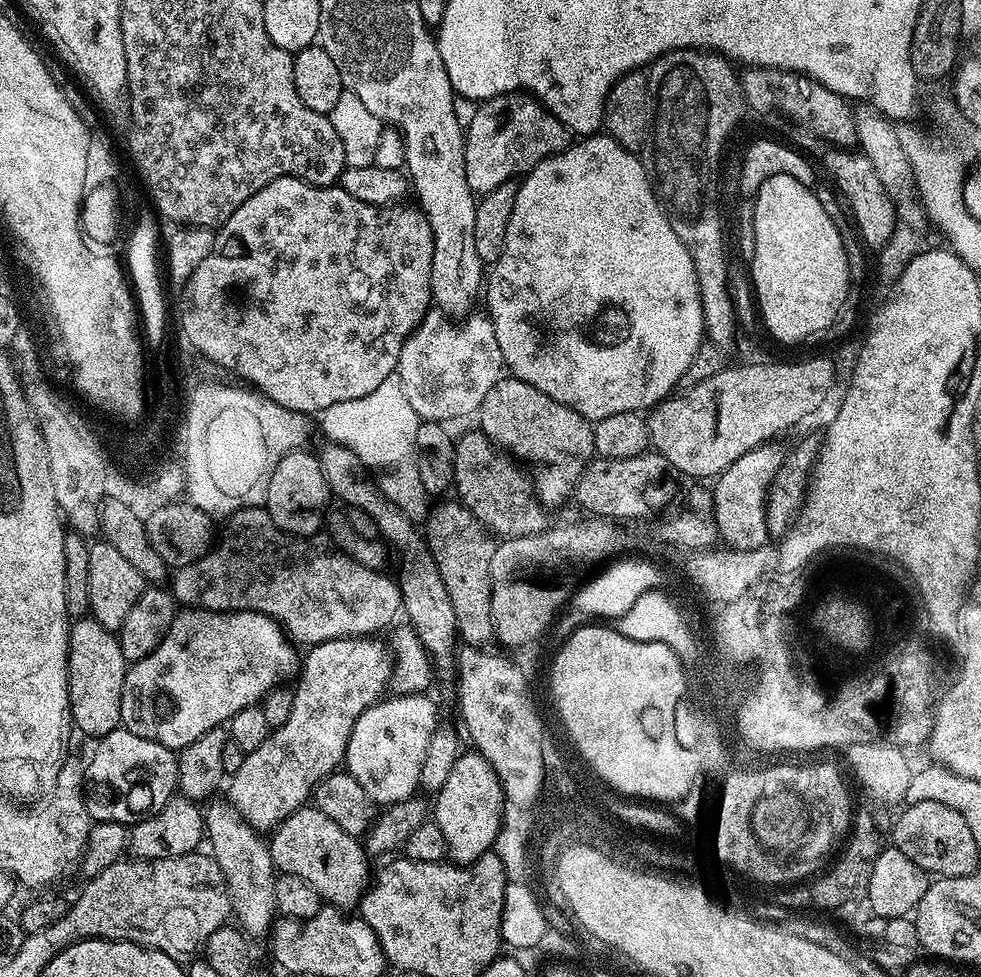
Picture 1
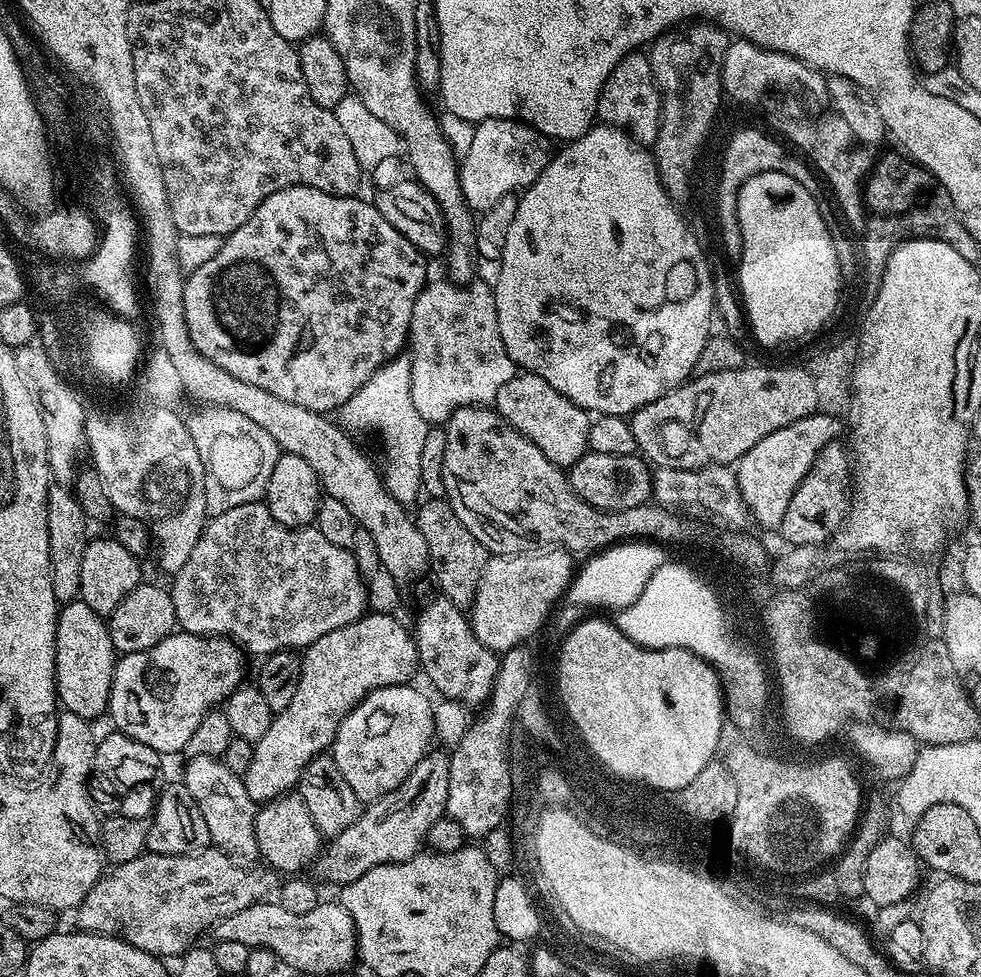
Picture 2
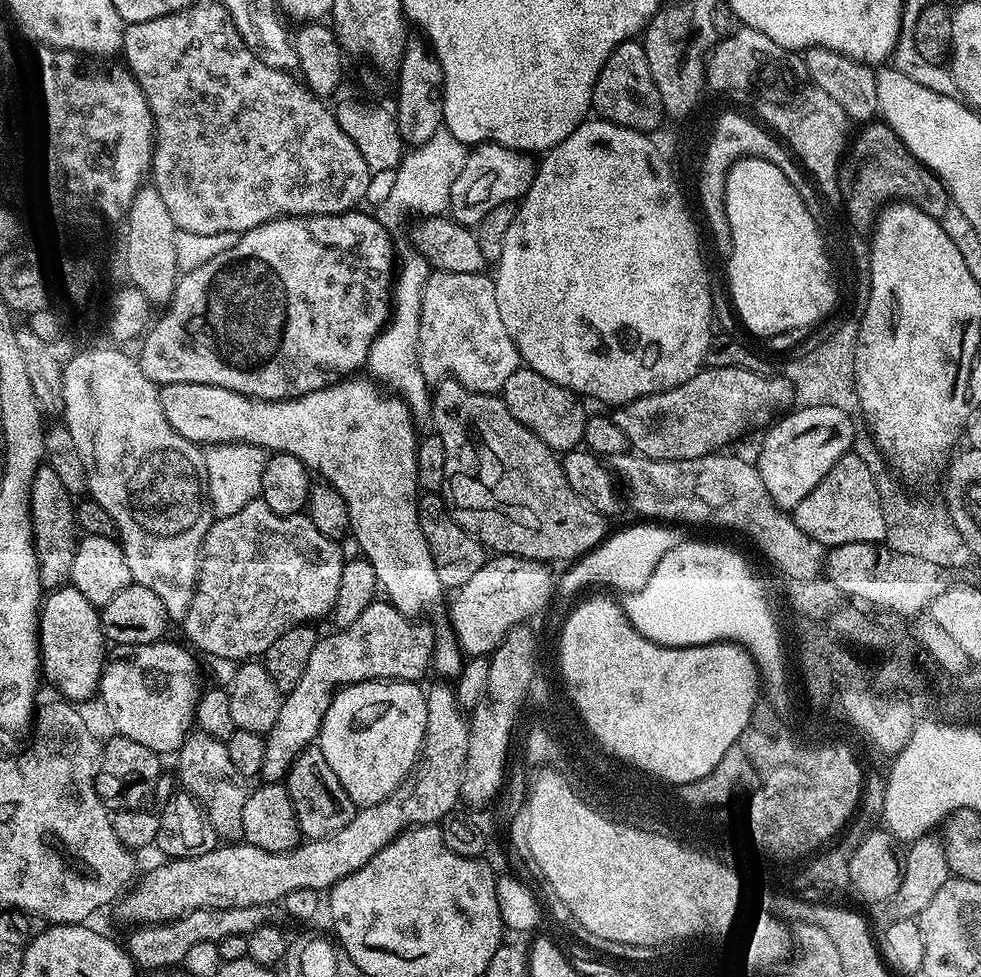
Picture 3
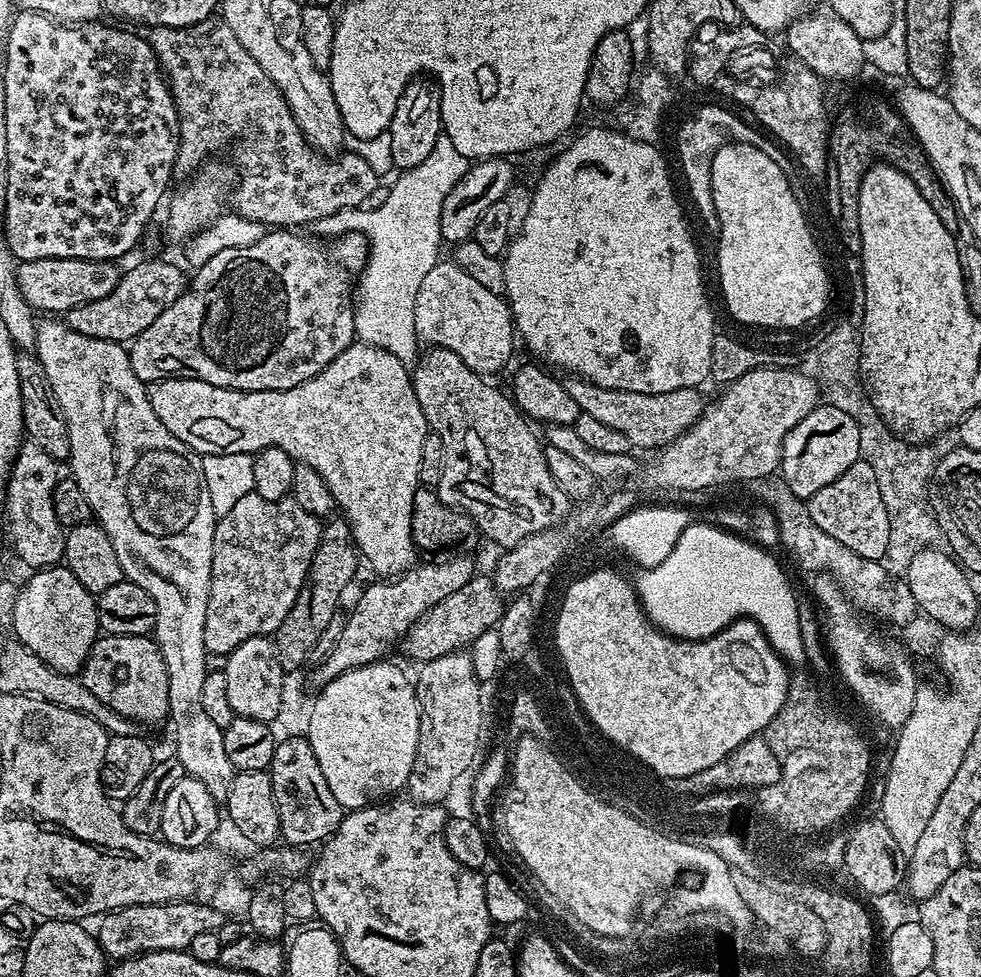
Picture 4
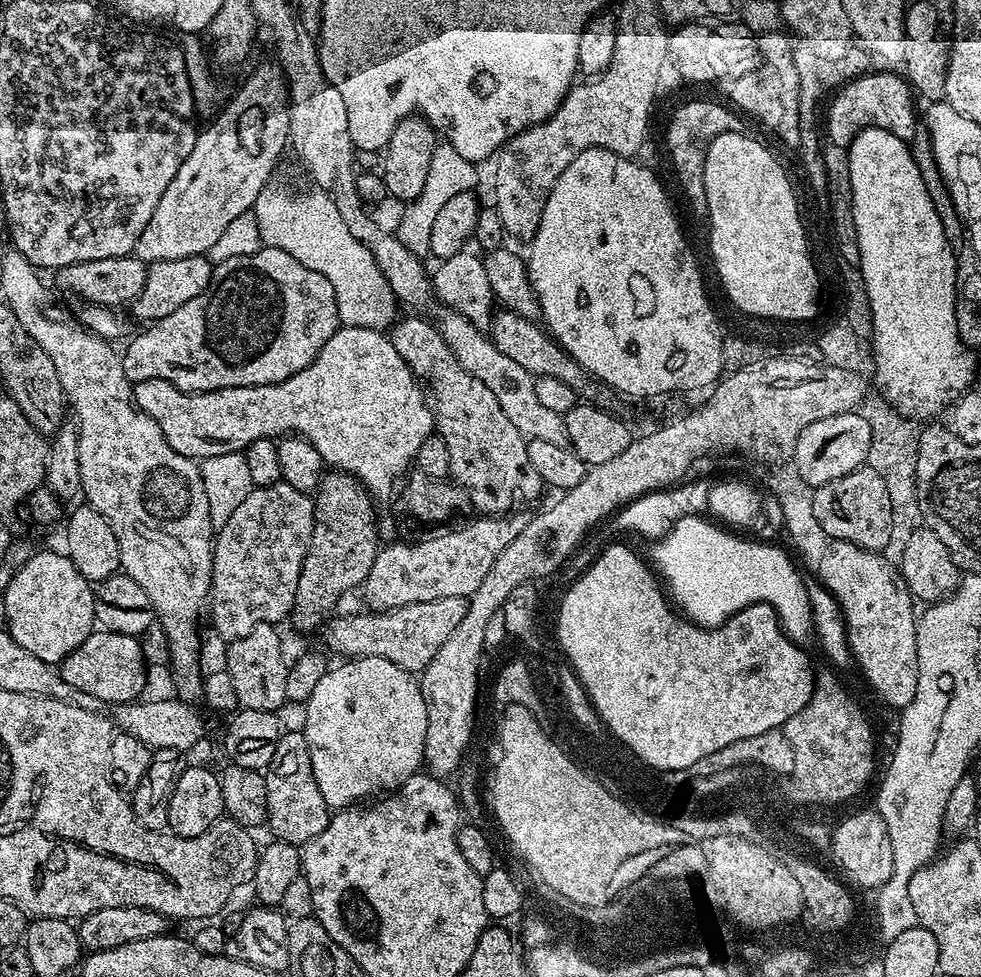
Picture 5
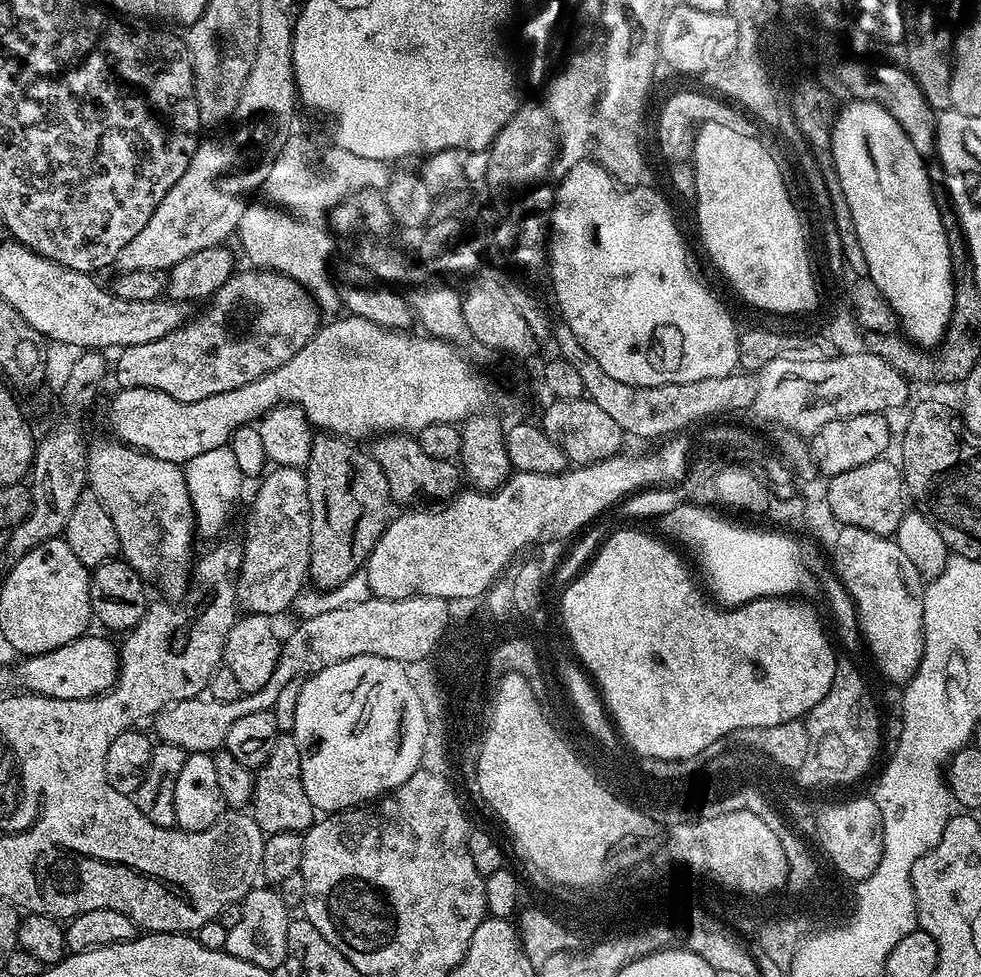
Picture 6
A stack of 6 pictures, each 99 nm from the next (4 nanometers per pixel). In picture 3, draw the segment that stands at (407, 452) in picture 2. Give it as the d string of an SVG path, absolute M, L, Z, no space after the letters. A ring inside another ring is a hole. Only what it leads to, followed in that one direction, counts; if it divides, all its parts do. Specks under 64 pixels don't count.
M415 250L401 255L398 260L398 271L394 276L392 289L392 310L388 323L368 351L369 372L385 389L391 390L403 400L404 405L412 412L412 419L416 422L427 421L432 415L432 398L430 382L422 374L420 365L420 351L418 350L418 326L422 314L422 294L428 281L430 269L426 258Z

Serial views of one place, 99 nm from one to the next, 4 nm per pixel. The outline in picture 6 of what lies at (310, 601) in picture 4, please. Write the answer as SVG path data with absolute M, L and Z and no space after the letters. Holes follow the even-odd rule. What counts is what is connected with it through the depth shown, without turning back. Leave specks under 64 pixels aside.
M317 433L312 439L311 454L304 472L306 480L306 490L309 492L309 508L310 508L310 566L308 574L317 589L327 590L337 588L342 582L346 582L346 578L350 578L355 572L361 571L367 565L368 556L374 550L374 546L378 542L378 538L386 530L386 526L391 522L394 515L394 501L390 494L390 482L386 482L386 474L382 470L382 466L378 466L378 462L374 459L369 451L364 451L357 443L348 441L344 437L333 436L332 433Z

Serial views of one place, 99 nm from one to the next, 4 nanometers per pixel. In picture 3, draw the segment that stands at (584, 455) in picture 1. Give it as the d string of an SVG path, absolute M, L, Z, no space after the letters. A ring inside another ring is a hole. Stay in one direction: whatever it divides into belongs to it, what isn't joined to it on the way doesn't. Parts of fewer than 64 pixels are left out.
M522 366L514 374L510 374L510 378L506 378L502 399L510 414L514 414L514 418L518 418L518 422L522 422L522 426L530 429L539 440L546 442L546 446L553 452L563 454L581 447L589 413L584 412L580 405L583 404L581 397L568 388L550 382L550 378L542 378L542 374L538 374L533 368Z

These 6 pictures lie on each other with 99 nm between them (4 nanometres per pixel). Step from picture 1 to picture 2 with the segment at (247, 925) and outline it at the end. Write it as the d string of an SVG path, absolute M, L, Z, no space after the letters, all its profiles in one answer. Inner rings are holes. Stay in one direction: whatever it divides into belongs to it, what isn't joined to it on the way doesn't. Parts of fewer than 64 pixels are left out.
M193 756L184 768L182 787L190 790L190 798L198 802L212 844L227 856L248 862L258 853L258 838L254 836L257 801L250 798L241 776L231 773L223 759L214 756Z

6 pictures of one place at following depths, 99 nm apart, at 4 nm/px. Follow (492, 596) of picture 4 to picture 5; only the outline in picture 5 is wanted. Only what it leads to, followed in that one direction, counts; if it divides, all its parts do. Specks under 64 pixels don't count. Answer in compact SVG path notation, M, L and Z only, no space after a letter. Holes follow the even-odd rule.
M455 596L393 608L391 612L363 610L364 612L358 613L357 616L337 615L322 629L325 644L323 647L329 653L337 652L340 658L386 658L386 662L394 662L394 666L420 674L432 661L434 654L438 654L442 642L446 642L446 638L454 634L454 626L458 626L458 622L466 618L467 609L468 600Z

